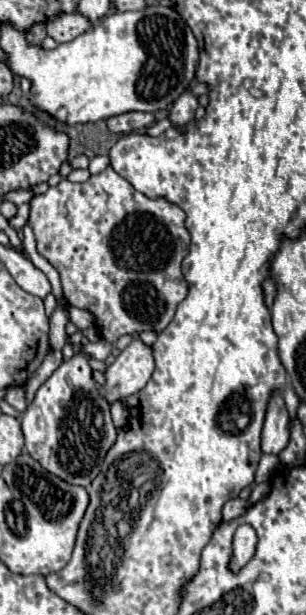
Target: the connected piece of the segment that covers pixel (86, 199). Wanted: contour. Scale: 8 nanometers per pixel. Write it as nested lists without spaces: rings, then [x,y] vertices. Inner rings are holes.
[[[108,166],[84,184],[74,184],[64,178],[58,186],[50,186],[48,192],[34,196],[30,200],[28,224],[34,230],[38,254],[60,274],[66,302],[92,312],[98,334],[110,344],[116,344],[124,334],[138,334],[142,330],[162,332],[174,318],[176,306],[186,298],[188,282],[182,276],[182,260],[190,244],[190,234],[184,220],[186,214],[182,208],[166,198],[146,198]]]

